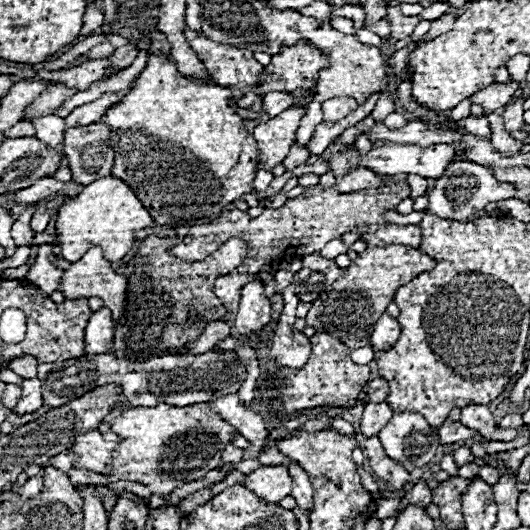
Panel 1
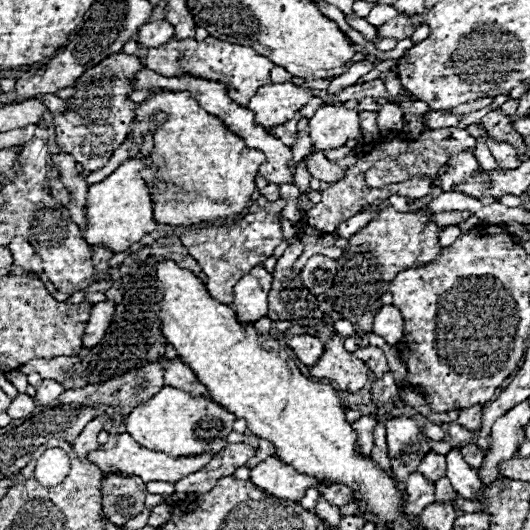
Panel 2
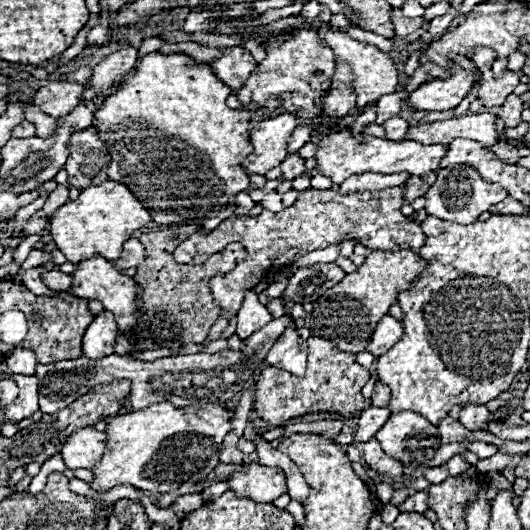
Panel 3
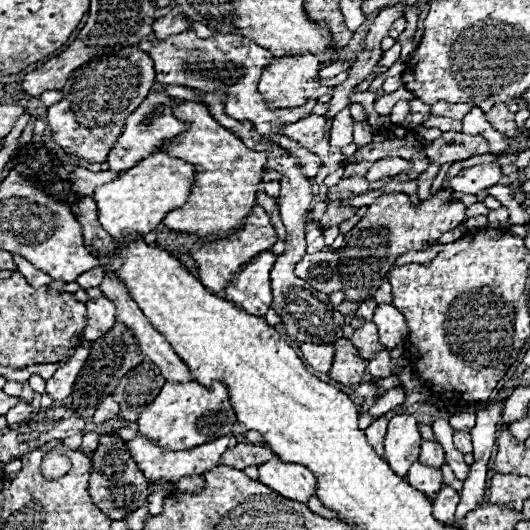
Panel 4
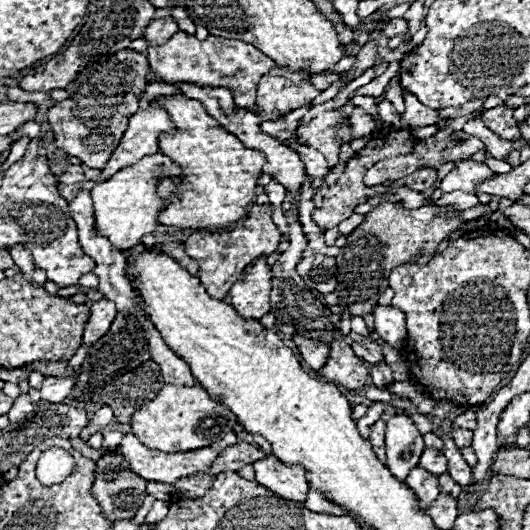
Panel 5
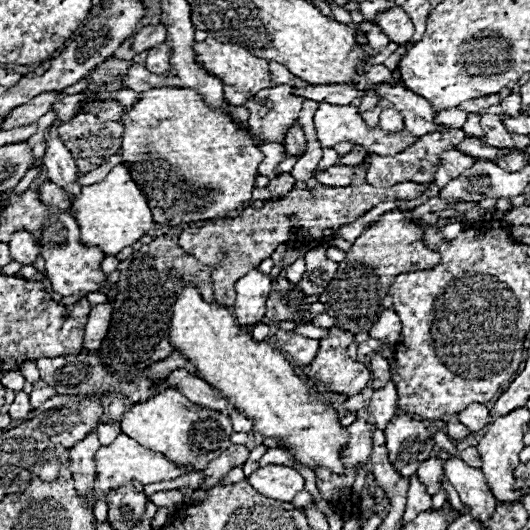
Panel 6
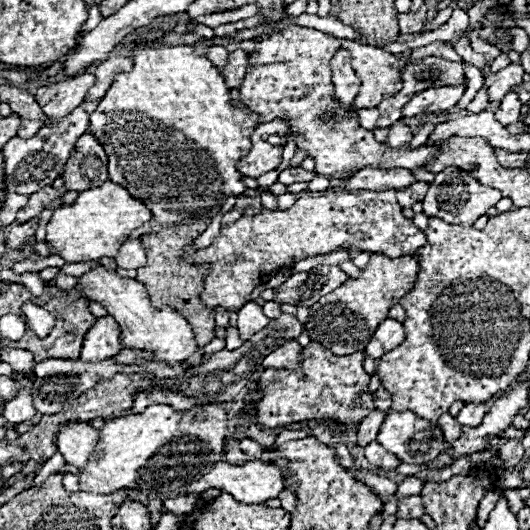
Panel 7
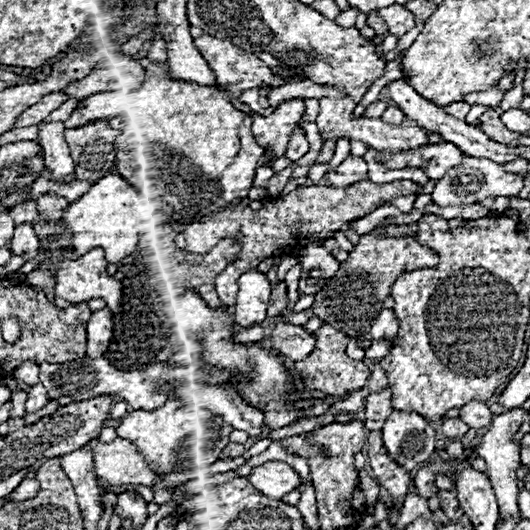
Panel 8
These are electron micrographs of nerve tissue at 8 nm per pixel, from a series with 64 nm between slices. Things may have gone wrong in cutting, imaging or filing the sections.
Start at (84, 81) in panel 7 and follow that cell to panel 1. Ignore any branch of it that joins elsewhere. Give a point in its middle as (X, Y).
(55, 97)

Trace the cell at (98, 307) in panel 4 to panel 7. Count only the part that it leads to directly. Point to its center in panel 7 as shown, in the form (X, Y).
(103, 340)

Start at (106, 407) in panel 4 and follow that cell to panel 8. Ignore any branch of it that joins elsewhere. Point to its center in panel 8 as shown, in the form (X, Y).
(78, 464)

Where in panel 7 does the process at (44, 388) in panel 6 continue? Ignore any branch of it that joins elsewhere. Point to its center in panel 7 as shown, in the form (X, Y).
(19, 410)

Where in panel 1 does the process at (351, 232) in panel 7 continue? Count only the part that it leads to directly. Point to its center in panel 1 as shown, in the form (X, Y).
(306, 225)

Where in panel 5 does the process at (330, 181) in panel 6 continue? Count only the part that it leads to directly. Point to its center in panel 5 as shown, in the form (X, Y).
(316, 166)

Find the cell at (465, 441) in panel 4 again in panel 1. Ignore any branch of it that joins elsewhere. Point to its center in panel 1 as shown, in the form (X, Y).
(450, 432)

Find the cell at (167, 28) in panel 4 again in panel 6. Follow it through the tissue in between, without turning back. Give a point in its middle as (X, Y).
(149, 38)

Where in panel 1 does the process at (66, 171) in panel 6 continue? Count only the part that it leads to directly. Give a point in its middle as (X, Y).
(50, 129)

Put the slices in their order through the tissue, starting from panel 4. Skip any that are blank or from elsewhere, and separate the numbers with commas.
4, 5, 2, 6, 8, 1, 3, 7

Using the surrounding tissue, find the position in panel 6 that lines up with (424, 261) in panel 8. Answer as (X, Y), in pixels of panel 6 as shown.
(425, 264)

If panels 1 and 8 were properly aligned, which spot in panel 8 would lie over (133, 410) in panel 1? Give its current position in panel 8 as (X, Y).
(134, 413)

